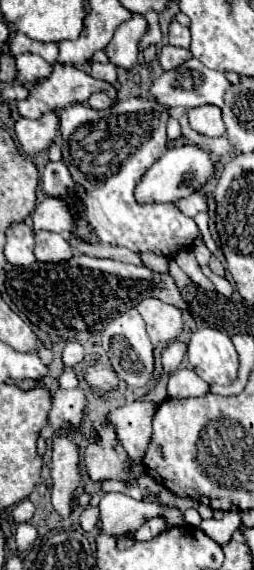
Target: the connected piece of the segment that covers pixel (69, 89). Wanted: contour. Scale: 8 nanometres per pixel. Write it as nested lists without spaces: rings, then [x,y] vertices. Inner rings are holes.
[[[54,63],[54,71],[48,79],[42,79],[38,83],[32,85],[30,89],[30,95],[28,99],[24,101],[18,101],[18,113],[22,117],[30,117],[30,119],[36,119],[48,111],[56,111],[56,109],[64,109],[68,105],[76,105],[76,103],[84,103],[92,93],[96,91],[104,91],[112,97],[112,101],[116,99],[116,89],[106,83],[106,81],[100,81],[100,79],[94,79],[90,75],[86,75],[84,71],[72,67],[72,65],[60,65],[60,63]]]

